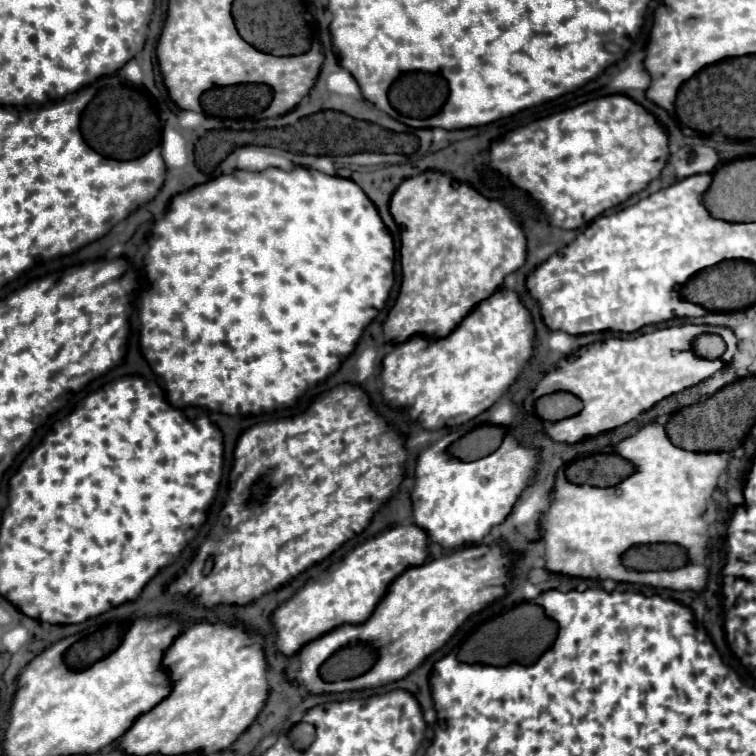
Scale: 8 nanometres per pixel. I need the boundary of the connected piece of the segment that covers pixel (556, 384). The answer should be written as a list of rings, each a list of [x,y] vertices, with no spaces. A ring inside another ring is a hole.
[[[714,325],[664,327],[652,333],[644,333],[636,339],[610,337],[606,341],[586,345],[570,357],[564,357],[552,369],[552,373],[548,373],[538,383],[536,391],[528,395],[524,407],[530,409],[532,397],[540,397],[554,391],[570,391],[578,395],[584,401],[584,409],[576,417],[546,425],[546,431],[554,441],[578,443],[588,437],[612,431],[636,419],[640,413],[648,411],[658,401],[702,383],[704,379],[712,377],[716,371],[724,369],[732,361],[736,351],[738,351],[736,333],[728,327],[714,327]],[[702,333],[720,335],[726,341],[724,355],[720,355],[718,359],[704,359],[696,355],[692,349],[692,341]]]

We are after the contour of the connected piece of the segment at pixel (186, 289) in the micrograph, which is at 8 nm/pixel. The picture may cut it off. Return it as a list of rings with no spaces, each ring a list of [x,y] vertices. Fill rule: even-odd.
[[[270,167],[260,173],[238,171],[234,175],[220,175],[204,185],[176,195],[170,201],[170,211],[166,213],[166,217],[156,223],[154,235],[160,235],[158,229],[164,223],[168,229],[162,229],[162,235],[168,233],[172,237],[174,231],[182,231],[182,235],[172,237],[172,241],[162,245],[162,249],[158,251],[152,249],[146,257],[146,277],[150,287],[146,287],[142,293],[140,335],[146,359],[150,367],[164,379],[168,401],[174,407],[206,407],[226,415],[238,415],[270,411],[274,409],[274,405],[294,405],[310,387],[318,385],[334,371],[338,371],[344,359],[354,351],[364,329],[386,305],[390,289],[394,285],[394,239],[382,223],[374,203],[354,181],[332,177],[316,169],[296,167],[294,171],[284,171],[278,167]]]

